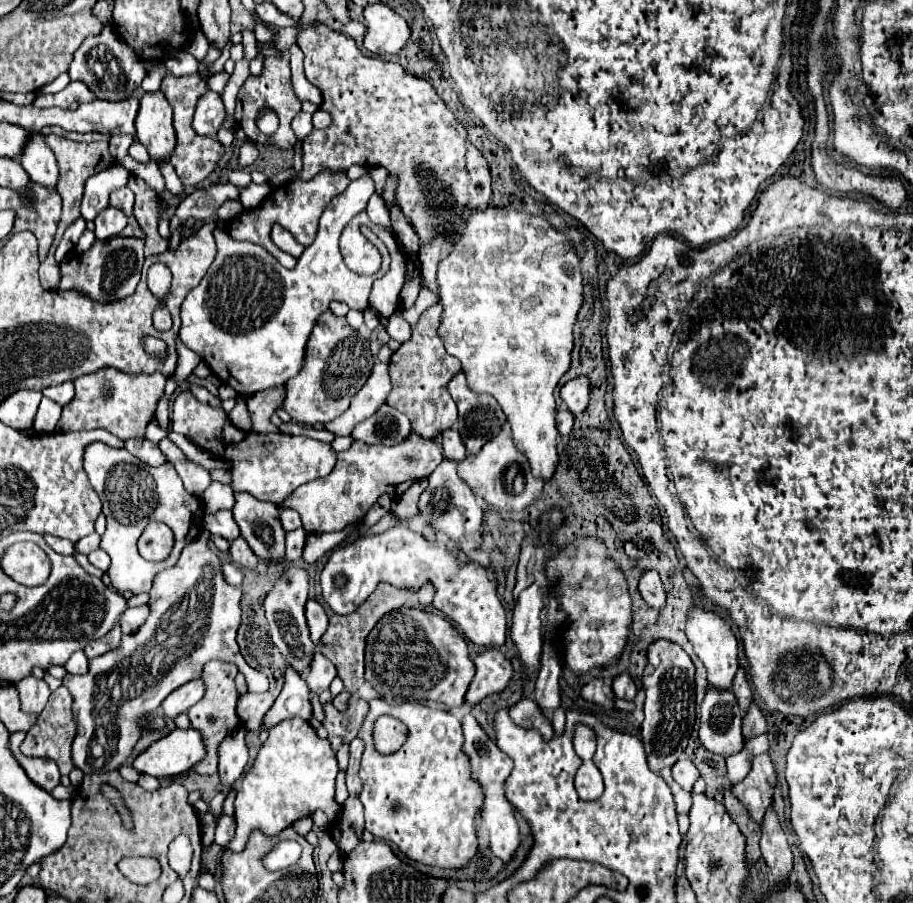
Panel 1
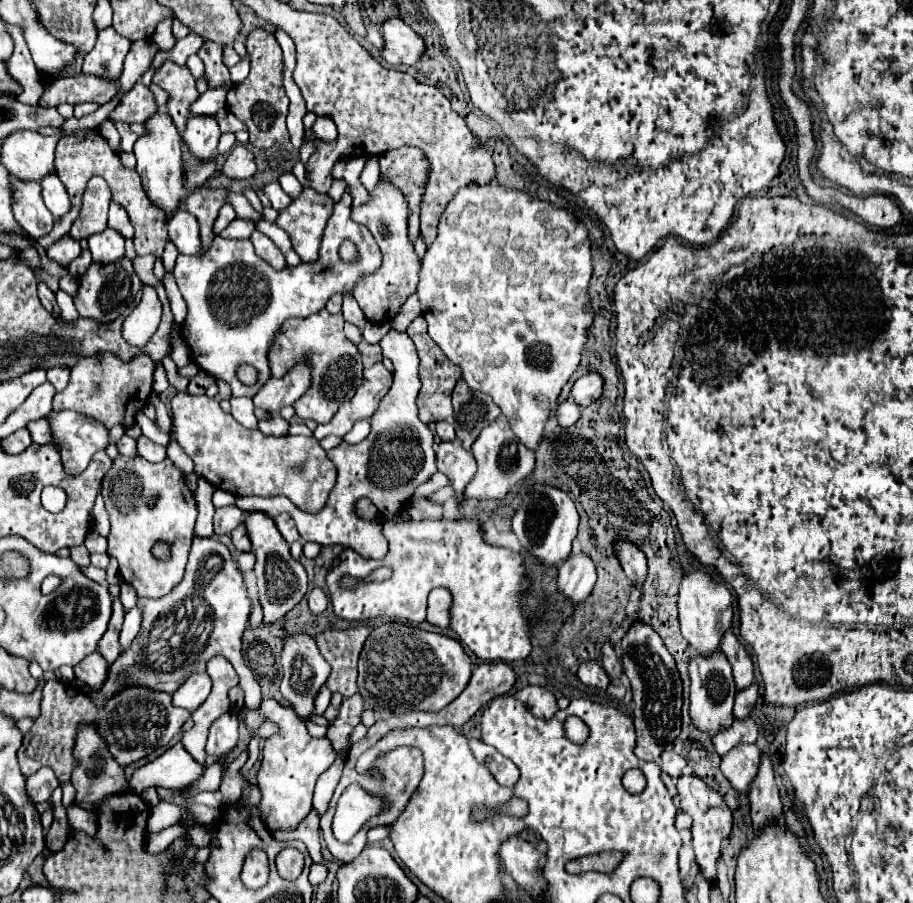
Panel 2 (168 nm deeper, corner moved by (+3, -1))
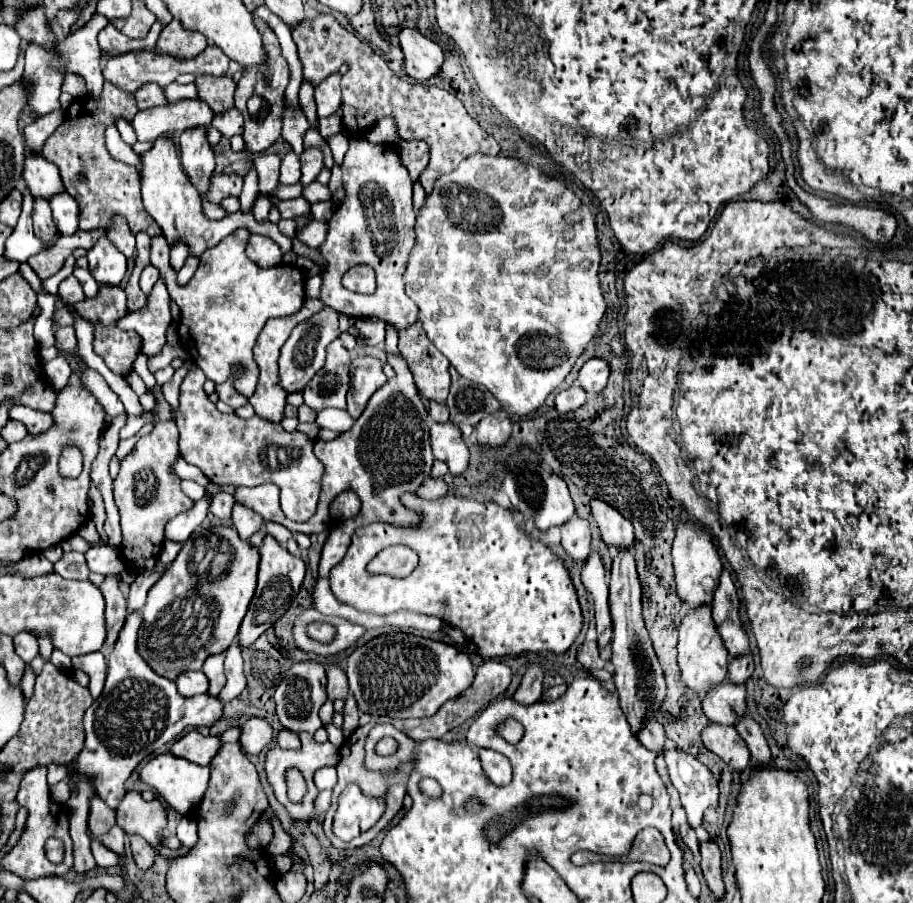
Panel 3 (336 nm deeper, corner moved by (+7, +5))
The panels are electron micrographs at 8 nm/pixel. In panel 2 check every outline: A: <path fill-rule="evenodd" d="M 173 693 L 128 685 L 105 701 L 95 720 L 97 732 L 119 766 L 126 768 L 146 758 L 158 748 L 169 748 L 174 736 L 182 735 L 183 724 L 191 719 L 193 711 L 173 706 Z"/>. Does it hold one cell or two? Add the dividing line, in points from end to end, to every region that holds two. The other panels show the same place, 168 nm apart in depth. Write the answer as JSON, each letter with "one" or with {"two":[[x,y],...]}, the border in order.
{"A":"one"}

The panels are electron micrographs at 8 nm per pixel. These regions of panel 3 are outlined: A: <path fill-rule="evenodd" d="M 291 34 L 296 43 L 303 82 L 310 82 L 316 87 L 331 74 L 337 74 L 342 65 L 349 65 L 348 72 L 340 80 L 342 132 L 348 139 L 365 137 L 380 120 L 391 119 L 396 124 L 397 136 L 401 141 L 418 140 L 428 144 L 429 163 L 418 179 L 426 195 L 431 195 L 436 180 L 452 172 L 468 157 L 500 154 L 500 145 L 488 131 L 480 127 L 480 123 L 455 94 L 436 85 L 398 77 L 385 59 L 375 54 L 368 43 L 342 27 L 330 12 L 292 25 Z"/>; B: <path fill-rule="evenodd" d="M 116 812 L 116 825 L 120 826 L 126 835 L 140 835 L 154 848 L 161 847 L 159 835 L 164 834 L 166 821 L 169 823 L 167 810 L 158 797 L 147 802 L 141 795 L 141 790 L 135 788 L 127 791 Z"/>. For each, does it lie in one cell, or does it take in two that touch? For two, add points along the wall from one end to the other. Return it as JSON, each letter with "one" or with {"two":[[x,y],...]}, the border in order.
{"A":"one","B":"one"}

